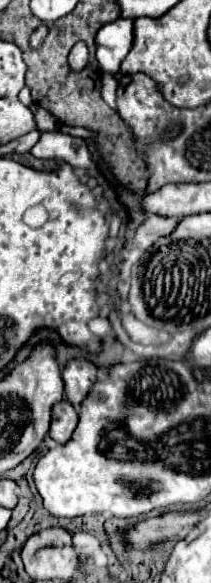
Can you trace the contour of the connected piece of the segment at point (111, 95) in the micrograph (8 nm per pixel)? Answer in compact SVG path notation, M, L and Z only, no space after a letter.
M116 19L112 23L106 23L104 27L98 29L96 33L96 61L98 61L98 69L102 71L102 97L109 107L117 111L116 103L116 79L114 73L120 69L122 59L126 57L126 53L130 51L132 45L132 19Z

